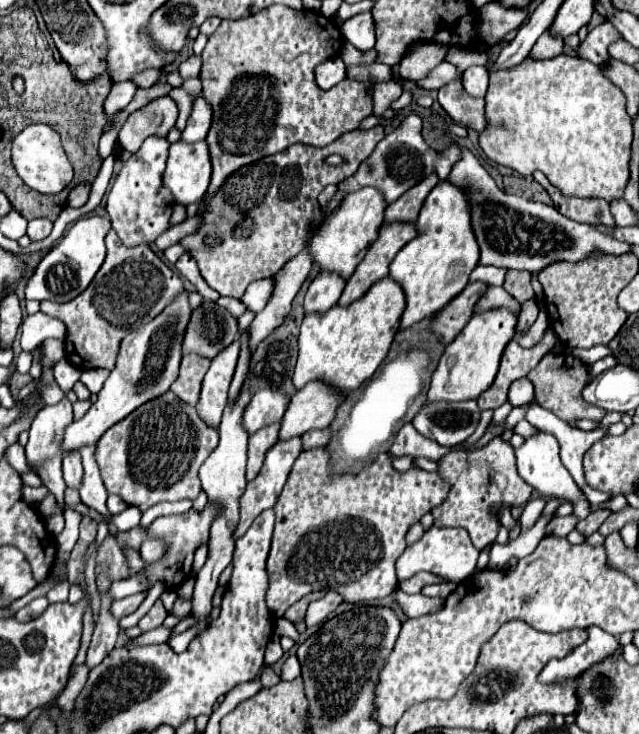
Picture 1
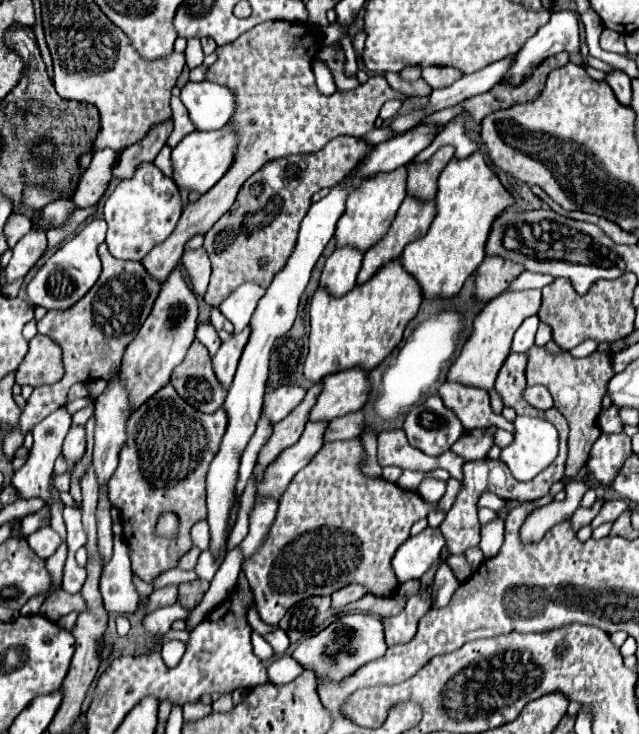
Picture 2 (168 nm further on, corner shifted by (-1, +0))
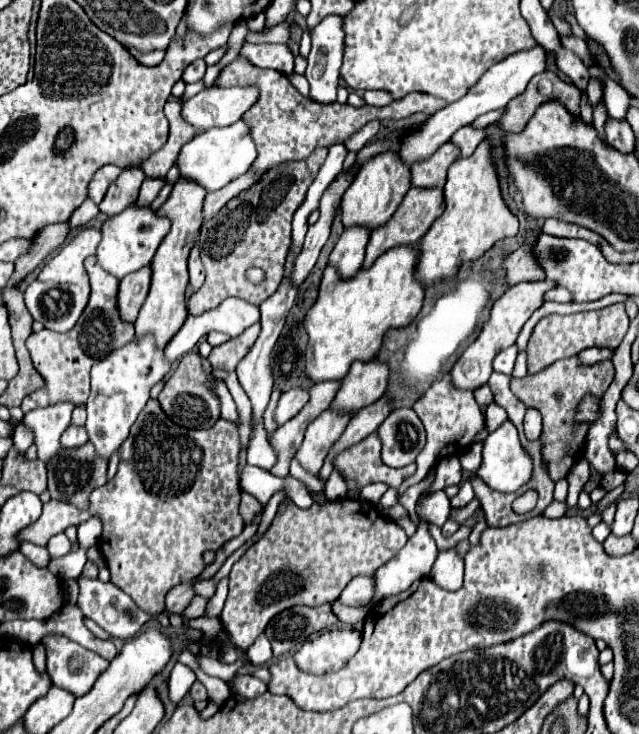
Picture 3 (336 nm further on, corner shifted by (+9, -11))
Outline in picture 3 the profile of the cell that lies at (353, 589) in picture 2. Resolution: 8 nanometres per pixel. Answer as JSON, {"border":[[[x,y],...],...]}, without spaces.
{"border":[[[356,576],[346,588],[344,592],[338,596],[338,602],[344,606],[358,606],[358,604],[366,604],[372,596],[374,590],[374,578],[372,576]]]}

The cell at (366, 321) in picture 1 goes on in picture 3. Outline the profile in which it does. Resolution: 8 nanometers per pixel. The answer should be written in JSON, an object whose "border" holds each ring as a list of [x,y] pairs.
{"border":[[[414,246],[390,248],[376,258],[372,268],[360,270],[350,280],[338,278],[332,266],[324,270],[318,298],[304,318],[304,330],[308,332],[306,376],[312,382],[342,380],[354,360],[370,362],[378,356],[388,330],[408,326],[416,318],[424,288],[414,280],[410,268],[414,268]]]}

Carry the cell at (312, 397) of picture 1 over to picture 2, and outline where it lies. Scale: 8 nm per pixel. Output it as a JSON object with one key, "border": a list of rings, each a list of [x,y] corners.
{"border":[[[348,369],[322,379],[324,389],[310,411],[312,421],[332,421],[364,407],[370,395],[370,381],[364,369]]]}

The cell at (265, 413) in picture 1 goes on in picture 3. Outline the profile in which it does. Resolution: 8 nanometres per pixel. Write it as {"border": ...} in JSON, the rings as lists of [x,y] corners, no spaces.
{"border":[[[294,388],[294,390],[284,392],[278,400],[276,410],[274,410],[274,422],[278,426],[282,426],[286,420],[290,420],[294,414],[298,414],[302,410],[302,406],[306,404],[306,396],[308,396],[308,392],[302,388]]]}

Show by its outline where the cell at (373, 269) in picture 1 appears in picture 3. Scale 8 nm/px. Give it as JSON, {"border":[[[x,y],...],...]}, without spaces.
{"border":[[[410,188],[408,194],[404,196],[402,204],[398,206],[398,210],[394,212],[394,216],[380,226],[378,230],[374,230],[370,234],[368,246],[366,246],[366,258],[362,268],[370,268],[374,264],[374,260],[384,254],[386,250],[390,250],[392,246],[410,246],[410,244],[418,244],[418,240],[428,232],[428,228],[434,224],[434,220],[442,214],[442,188]]]}

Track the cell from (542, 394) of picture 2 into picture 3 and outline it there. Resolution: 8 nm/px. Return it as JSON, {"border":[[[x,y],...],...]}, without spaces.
{"border":[[[528,408],[526,416],[524,416],[524,432],[528,436],[528,440],[534,440],[542,434],[542,416],[536,408]]]}

